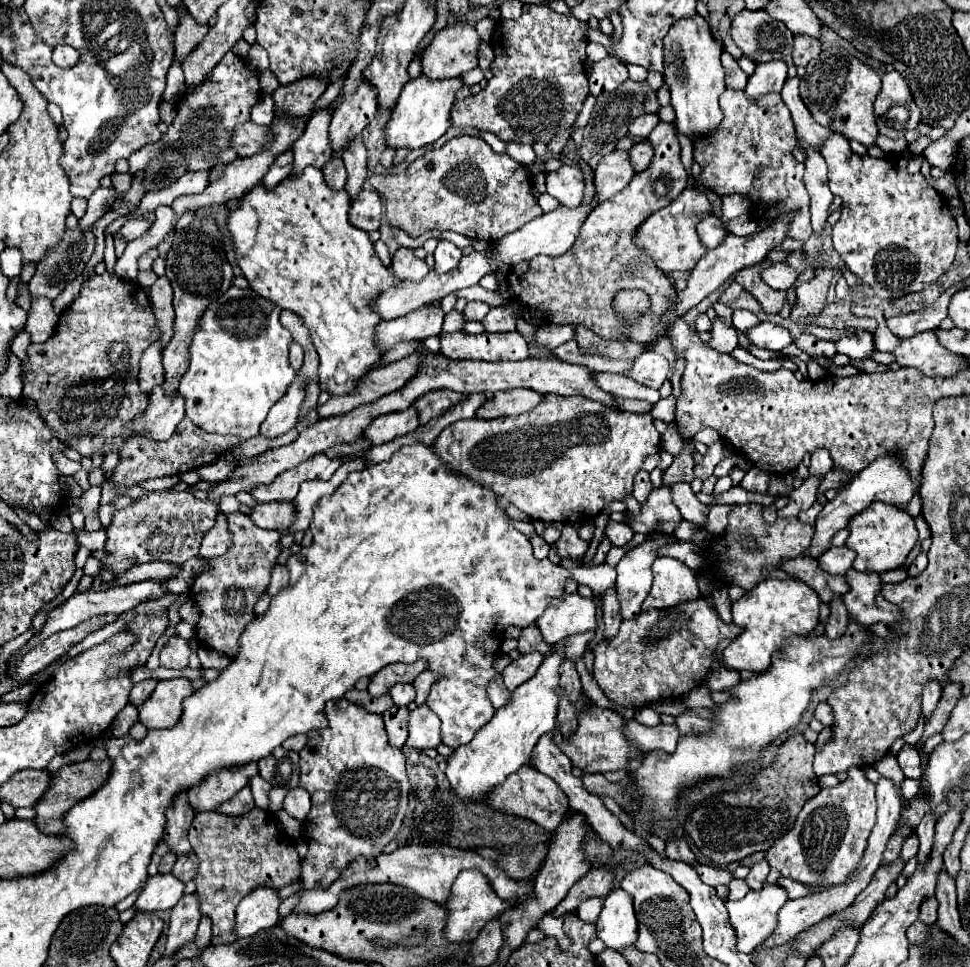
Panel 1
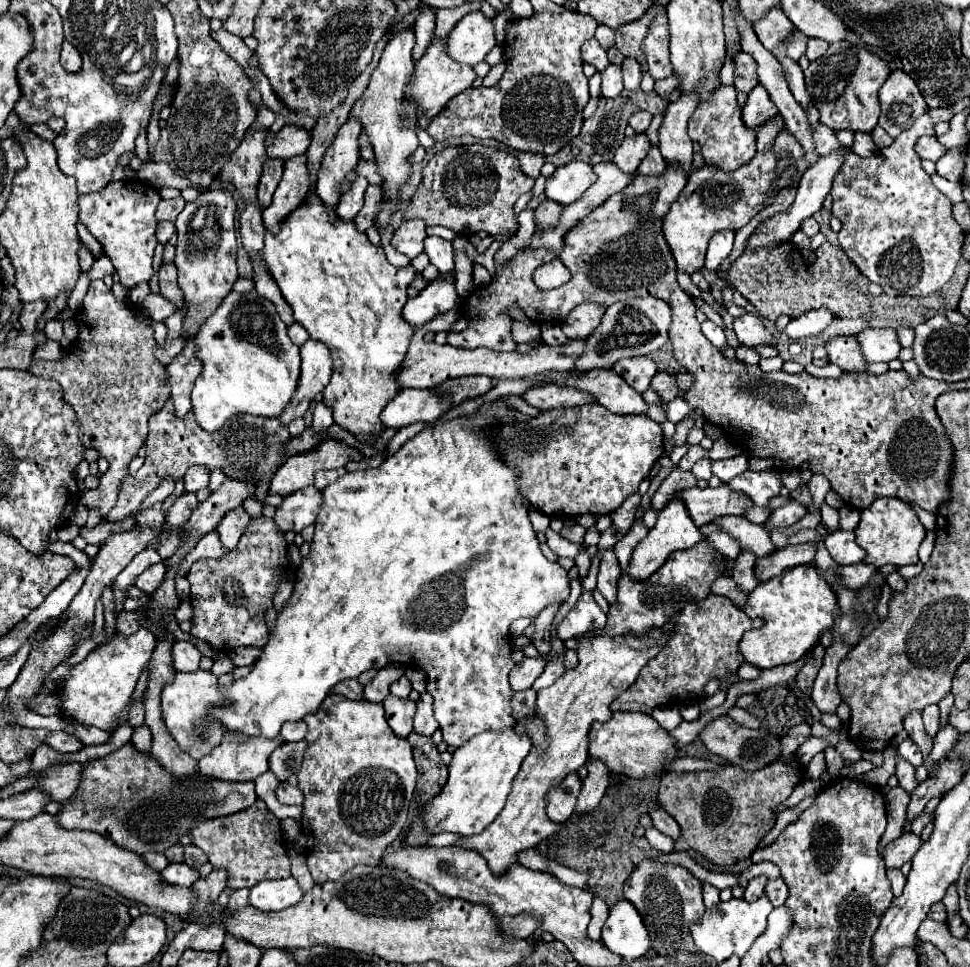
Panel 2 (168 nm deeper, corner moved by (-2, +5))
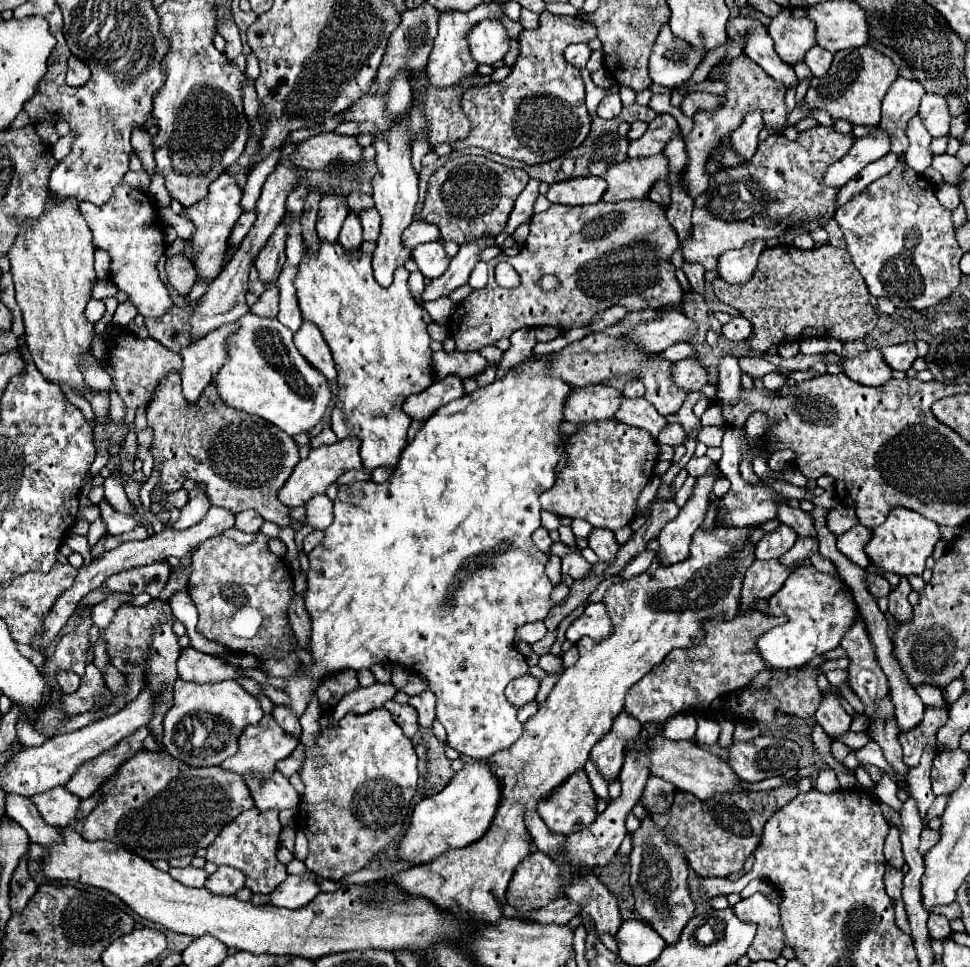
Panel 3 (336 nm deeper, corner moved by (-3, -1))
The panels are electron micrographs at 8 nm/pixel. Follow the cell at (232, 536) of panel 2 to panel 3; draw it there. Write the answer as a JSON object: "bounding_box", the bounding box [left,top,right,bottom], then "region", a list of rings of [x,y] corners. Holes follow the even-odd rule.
{"bounding_box":[236,511,264,533],"region":[[[242,511],[236,515],[236,527],[244,533],[256,533],[260,529],[260,525],[264,523],[264,519],[256,513],[256,511]]]}

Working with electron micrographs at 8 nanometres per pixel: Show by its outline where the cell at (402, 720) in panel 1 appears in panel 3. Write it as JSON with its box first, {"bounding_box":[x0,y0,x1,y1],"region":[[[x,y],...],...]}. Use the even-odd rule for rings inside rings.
{"bounding_box":[384,701,418,737],"region":[[[388,701],[384,707],[392,713],[392,719],[402,727],[404,735],[414,737],[414,733],[418,731],[418,713],[416,713],[416,709],[408,703],[400,705],[396,701]]]}

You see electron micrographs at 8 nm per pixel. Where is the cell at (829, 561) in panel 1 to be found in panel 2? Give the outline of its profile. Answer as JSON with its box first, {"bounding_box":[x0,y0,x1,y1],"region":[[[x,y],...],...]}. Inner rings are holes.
{"bounding_box":[825,531,865,565],"region":[[[835,531],[825,539],[825,547],[837,565],[855,565],[865,557],[865,551],[855,543],[853,531]]]}

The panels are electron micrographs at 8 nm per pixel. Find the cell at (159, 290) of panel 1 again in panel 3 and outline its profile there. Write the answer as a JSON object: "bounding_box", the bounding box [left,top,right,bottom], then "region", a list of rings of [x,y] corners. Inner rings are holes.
{"bounding_box":[166,253,196,295],"region":[[[182,253],[168,255],[166,273],[168,273],[168,283],[180,295],[188,295],[190,293],[196,277],[194,277],[194,265],[190,265],[190,259],[186,255],[182,255]]]}

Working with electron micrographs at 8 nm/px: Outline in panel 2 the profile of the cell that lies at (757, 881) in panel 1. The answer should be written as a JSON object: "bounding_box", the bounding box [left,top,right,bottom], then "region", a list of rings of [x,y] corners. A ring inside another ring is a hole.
{"bounding_box":[743,875,767,901],"region":[[[759,875],[759,877],[749,879],[749,885],[745,889],[743,899],[745,901],[755,901],[757,897],[761,897],[763,895],[763,889],[765,889],[765,883],[767,883],[767,877],[765,875]]]}

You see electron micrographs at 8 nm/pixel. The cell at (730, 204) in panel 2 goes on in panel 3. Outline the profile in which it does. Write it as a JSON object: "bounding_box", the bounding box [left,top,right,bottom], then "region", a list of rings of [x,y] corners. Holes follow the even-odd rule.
{"bounding_box":[682,127,854,271],"region":[[[814,127],[808,131],[798,133],[798,139],[790,141],[784,135],[770,135],[764,143],[758,145],[758,151],[754,157],[738,167],[728,167],[718,171],[716,175],[710,175],[710,187],[704,191],[696,201],[694,201],[694,211],[692,211],[692,235],[688,237],[686,243],[682,243],[682,253],[684,261],[688,263],[700,263],[706,269],[714,271],[718,265],[718,257],[728,251],[728,249],[742,249],[746,243],[754,239],[770,239],[786,233],[792,229],[796,223],[808,223],[818,219],[822,227],[828,225],[832,215],[836,213],[836,195],[840,189],[822,185],[826,169],[842,159],[852,143],[854,135],[842,135],[834,127]]]}

